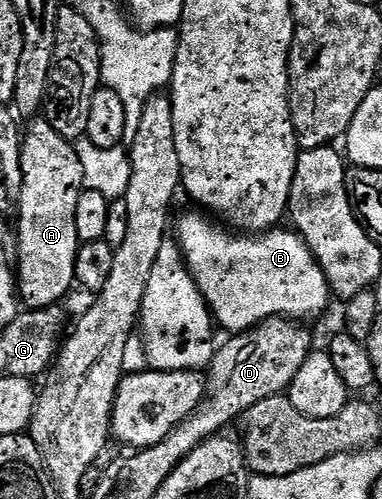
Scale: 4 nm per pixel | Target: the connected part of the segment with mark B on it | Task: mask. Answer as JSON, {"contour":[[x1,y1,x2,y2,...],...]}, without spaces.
{"contour":[[185,215,178,223,176,220,175,242,218,328,240,333,259,326,265,319,309,321,305,319,324,313,331,302,329,285,297,231,234,233,224,226,216,227,212,218,201,215]]}

